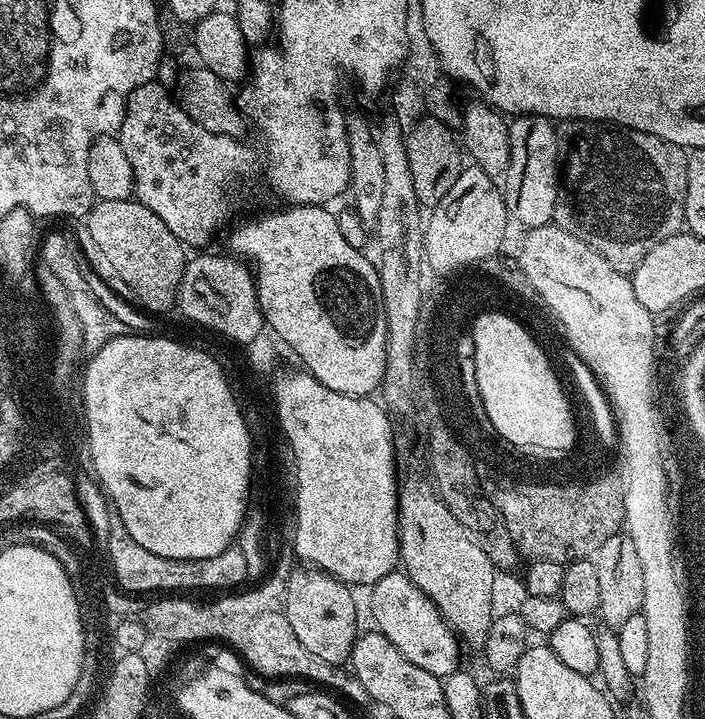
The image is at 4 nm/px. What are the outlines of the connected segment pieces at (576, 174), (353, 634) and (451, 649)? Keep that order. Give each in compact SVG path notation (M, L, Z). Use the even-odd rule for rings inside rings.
M588 126L585 132L576 136L576 141L568 148L568 157L562 160L562 188L568 191L568 204L572 207L573 229L578 230L580 239L585 240L610 266L623 269L625 273L632 273L642 258L660 240L665 240L670 235L679 233L684 224L684 203L686 202L686 186L688 185L688 152L679 148L674 142L666 142L662 138L654 138L654 134L630 132L615 126Z
M311 566L305 569L305 572L294 571L284 589L285 618L290 622L290 630L294 630L299 642L310 653L318 654L324 661L332 664L347 665L358 635L353 589L327 572Z
M403 571L386 574L386 578L371 585L368 604L372 607L375 631L382 633L414 666L422 666L430 674L441 678L457 671L460 664L461 641L437 610L430 597L412 584Z

